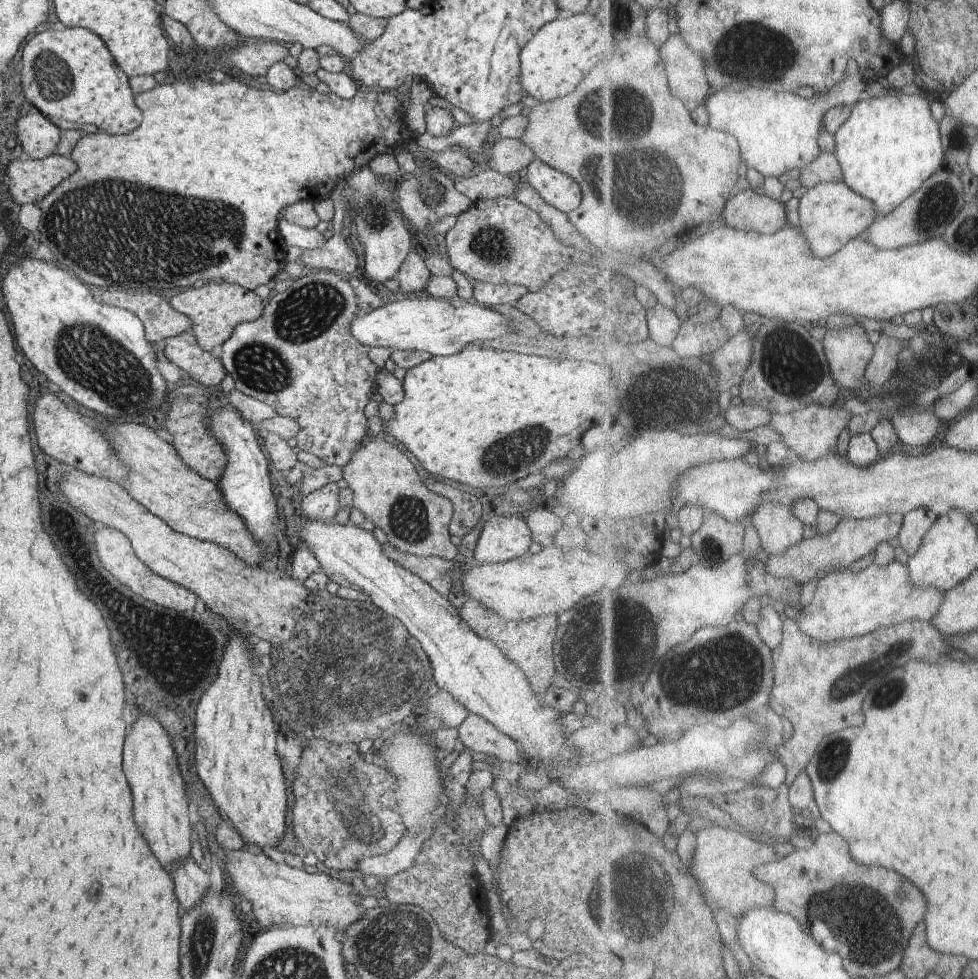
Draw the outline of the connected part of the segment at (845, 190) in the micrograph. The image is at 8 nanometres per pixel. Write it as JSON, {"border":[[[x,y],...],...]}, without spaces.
{"border":[[[846,181],[824,182],[809,189],[800,200],[800,223],[814,254],[820,258],[830,258],[855,238],[868,233],[881,218],[874,204],[874,200],[856,192]]]}

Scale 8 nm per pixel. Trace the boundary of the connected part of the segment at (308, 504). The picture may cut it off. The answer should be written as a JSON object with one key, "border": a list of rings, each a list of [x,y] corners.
{"border":[[[328,483],[296,500],[299,518],[331,522],[340,510],[340,492],[336,483]]]}

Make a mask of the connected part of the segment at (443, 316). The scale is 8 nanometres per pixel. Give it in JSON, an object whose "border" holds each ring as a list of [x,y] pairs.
{"border":[[[428,294],[390,301],[373,312],[362,313],[350,324],[352,336],[364,347],[382,346],[400,352],[424,351],[433,357],[460,354],[475,340],[497,339],[508,334],[508,330],[508,320],[488,306],[458,296],[445,299]]]}

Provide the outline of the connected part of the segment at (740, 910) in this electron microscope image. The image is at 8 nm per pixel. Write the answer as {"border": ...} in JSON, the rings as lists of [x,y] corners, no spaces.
{"border":[[[712,826],[697,830],[698,846],[696,850],[696,874],[708,888],[708,902],[714,910],[726,908],[738,918],[746,916],[752,908],[758,906],[774,906],[776,888],[768,882],[760,882],[754,870],[764,862],[778,860],[778,852],[774,846],[754,840],[743,831],[732,830],[725,826]]]}

